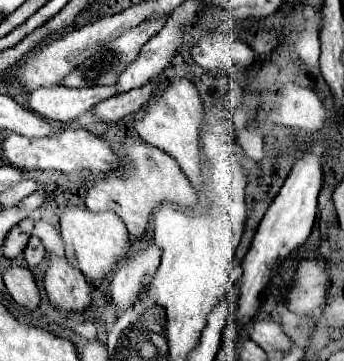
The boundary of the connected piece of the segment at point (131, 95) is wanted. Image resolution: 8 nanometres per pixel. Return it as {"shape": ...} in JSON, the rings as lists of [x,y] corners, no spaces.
{"shape":[[[149,81],[147,85],[139,87],[139,89],[131,89],[127,93],[119,93],[99,105],[95,105],[93,113],[99,115],[103,121],[119,121],[127,115],[137,113],[139,109],[143,109],[143,105],[147,105],[149,97],[157,91],[157,83]]]}

